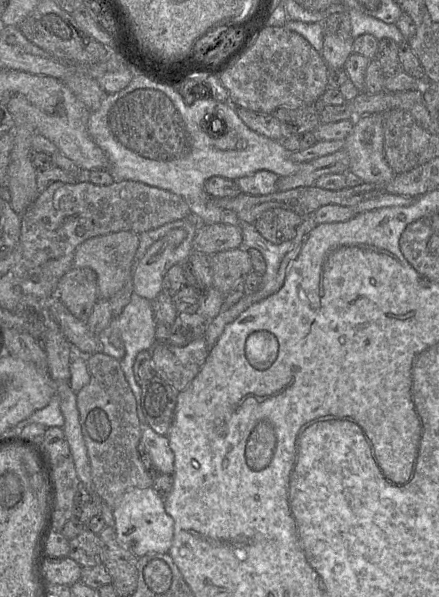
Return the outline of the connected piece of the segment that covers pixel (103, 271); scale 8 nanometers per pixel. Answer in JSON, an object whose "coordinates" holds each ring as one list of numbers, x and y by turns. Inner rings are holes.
{"coordinates":[[120,231,96,236,81,243,75,251,73,267,90,268,97,276,99,298,110,299,132,279,139,234]]}

